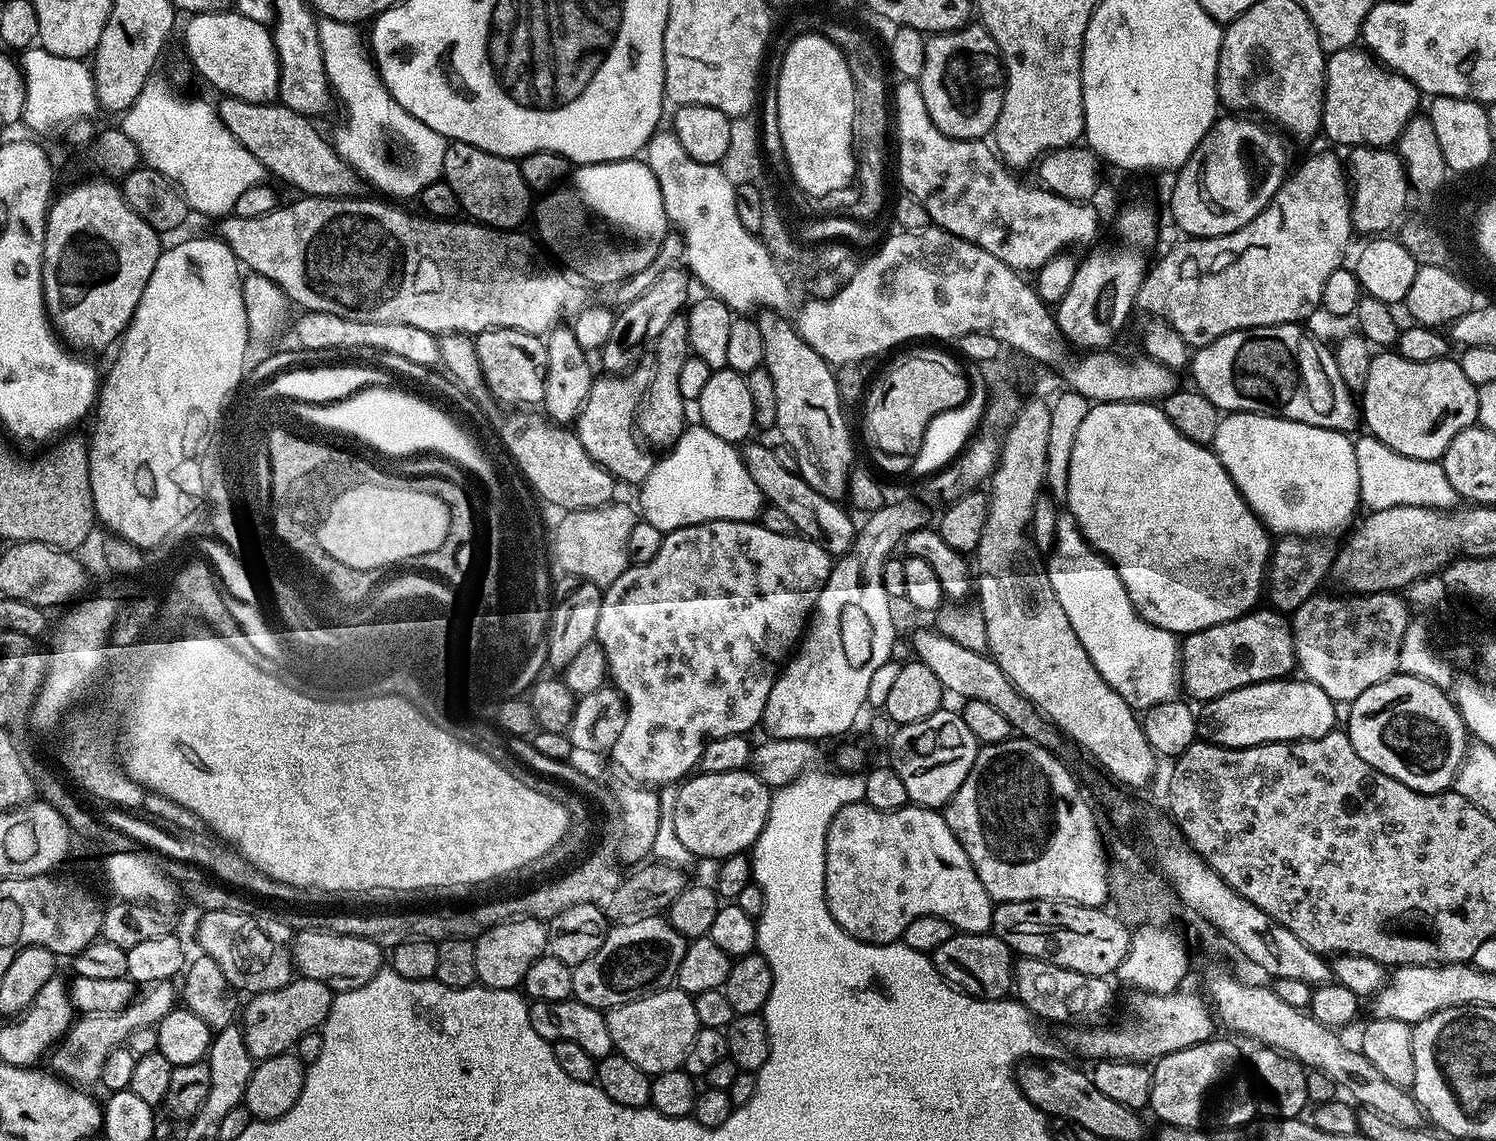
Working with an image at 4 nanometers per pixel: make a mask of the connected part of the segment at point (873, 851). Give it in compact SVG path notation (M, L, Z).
M863 802L848 804L834 814L825 836L824 897L841 930L857 940L869 944L899 941L906 926L923 916L948 920L957 933L987 933L991 929L994 901L937 809L909 806L883 812Z

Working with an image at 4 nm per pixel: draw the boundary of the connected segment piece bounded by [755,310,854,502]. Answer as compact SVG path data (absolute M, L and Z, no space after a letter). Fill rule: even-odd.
M764 310L755 317L762 330L763 368L774 378L778 398L776 428L785 445L796 456L798 474L818 494L840 502L848 490L852 463L852 436L844 421L846 409L840 402L833 365L814 351L797 334L795 327L783 320L776 310Z

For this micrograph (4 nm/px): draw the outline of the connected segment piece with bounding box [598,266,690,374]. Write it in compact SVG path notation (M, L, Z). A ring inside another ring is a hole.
M683 267L666 270L666 274L661 274L658 282L654 282L654 286L646 290L646 294L634 298L634 302L623 305L619 309L621 312L615 313L614 330L610 330L610 338L598 353L598 359L604 363L605 373L627 374L637 367L632 355L643 344L651 345L656 341L658 334L662 334L662 329L670 323L670 318L674 318L689 303L688 280L690 281L689 273Z

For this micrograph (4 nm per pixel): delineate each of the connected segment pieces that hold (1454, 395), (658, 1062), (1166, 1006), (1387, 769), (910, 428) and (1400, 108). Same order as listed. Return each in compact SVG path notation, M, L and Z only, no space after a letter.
M1384 350L1373 355L1370 374L1362 393L1362 420L1368 423L1367 431L1378 437L1390 450L1415 460L1439 461L1454 438L1477 423L1478 388L1462 374L1462 366L1455 359L1445 358L1434 362L1410 362L1395 351Z
M678 986L617 1004L607 1009L606 1017L613 1049L640 1068L640 1071L649 1074L679 1069L692 1049L692 1043L696 1041L698 1023L693 997Z
M1177 990L1165 996L1149 992L1133 995L1132 1008L1144 1024L1124 1024L1121 1028L1100 1028L1084 1026L1072 1036L1072 1044L1092 1062L1101 1060L1125 1060L1155 1062L1172 1051L1186 1050L1195 1044L1213 1039L1212 1024L1214 1012L1203 999L1187 996L1184 990Z
M1397 674L1370 686L1370 690L1362 690L1349 708L1352 709L1348 712L1346 731L1362 762L1416 792L1446 792L1455 785L1456 775L1470 747L1470 733L1455 699L1447 691L1426 678Z
M916 352L890 365L876 381L871 381L862 409L868 419L872 444L882 446L890 454L915 457L930 422L938 414L964 404L970 393L969 377L961 361L953 356L944 352Z
M1360 46L1331 53L1324 66L1322 132L1336 144L1362 148L1392 148L1404 127L1417 115L1422 93L1404 76L1384 67Z

